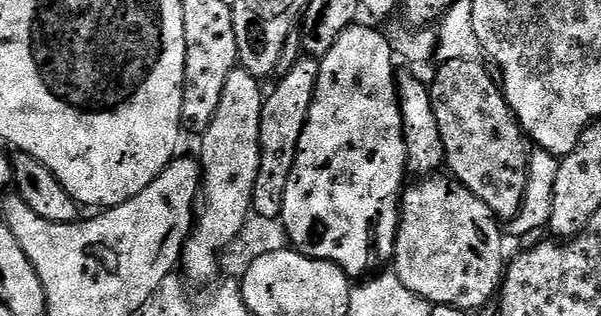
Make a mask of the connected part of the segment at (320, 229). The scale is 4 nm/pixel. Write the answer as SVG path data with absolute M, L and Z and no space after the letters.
M356 24L341 32L337 44L333 44L319 62L313 104L297 144L289 184L285 184L282 222L287 230L288 243L307 258L339 265L351 280L362 279L368 273L367 269L375 272L386 267L383 265L386 262L388 265L395 257L407 157L399 111L397 69L391 58L393 51L388 35L381 31Z

